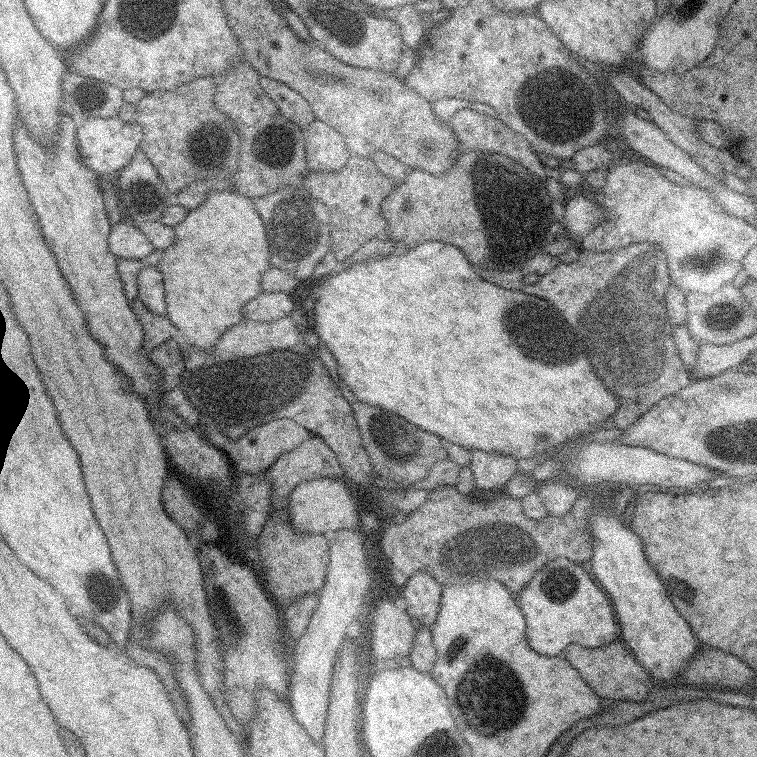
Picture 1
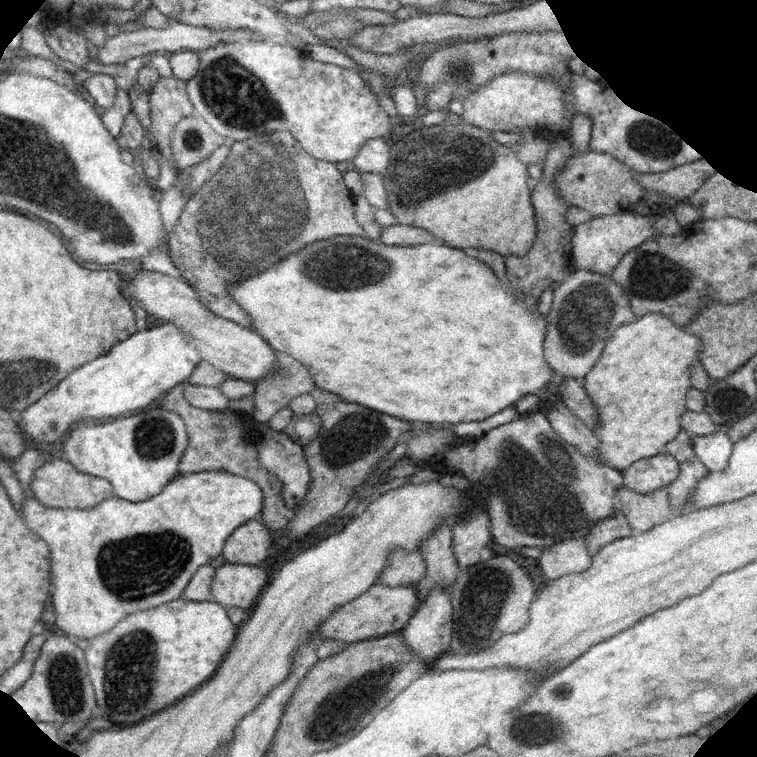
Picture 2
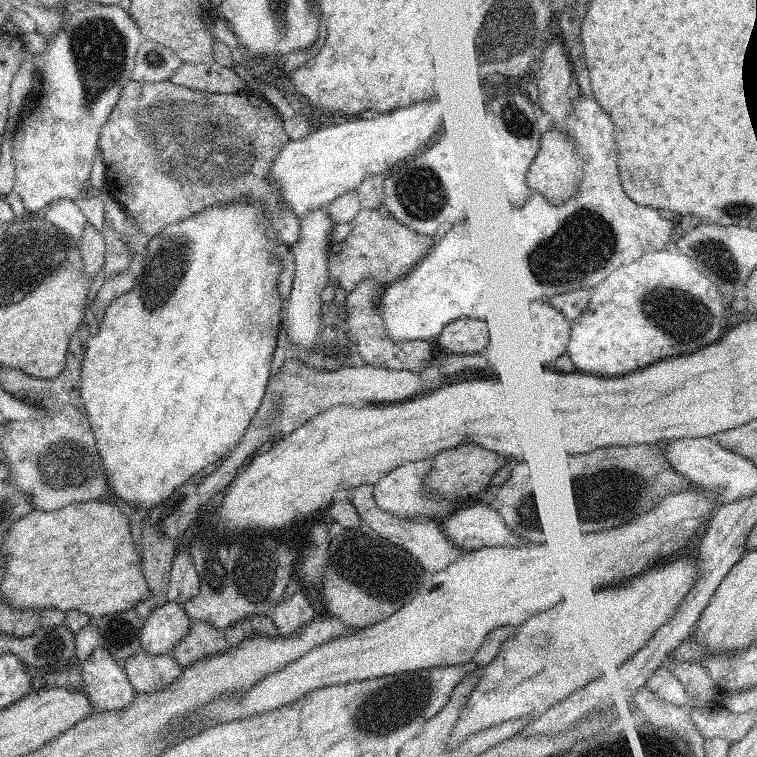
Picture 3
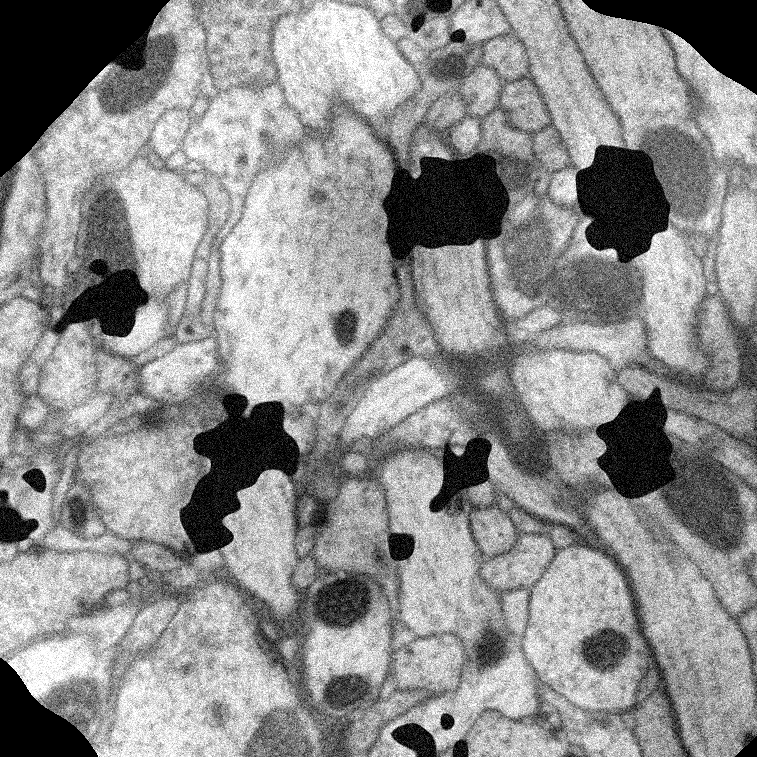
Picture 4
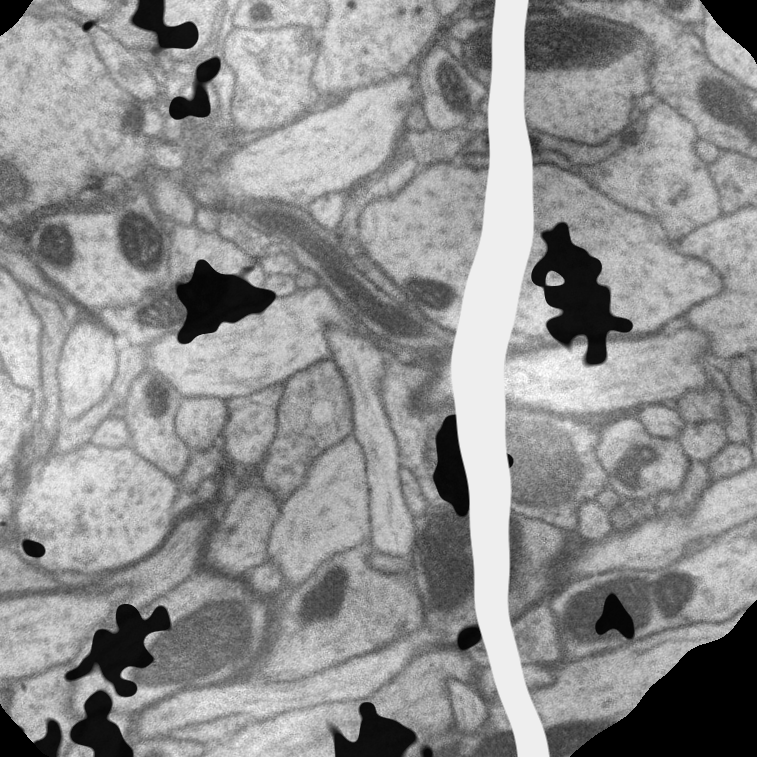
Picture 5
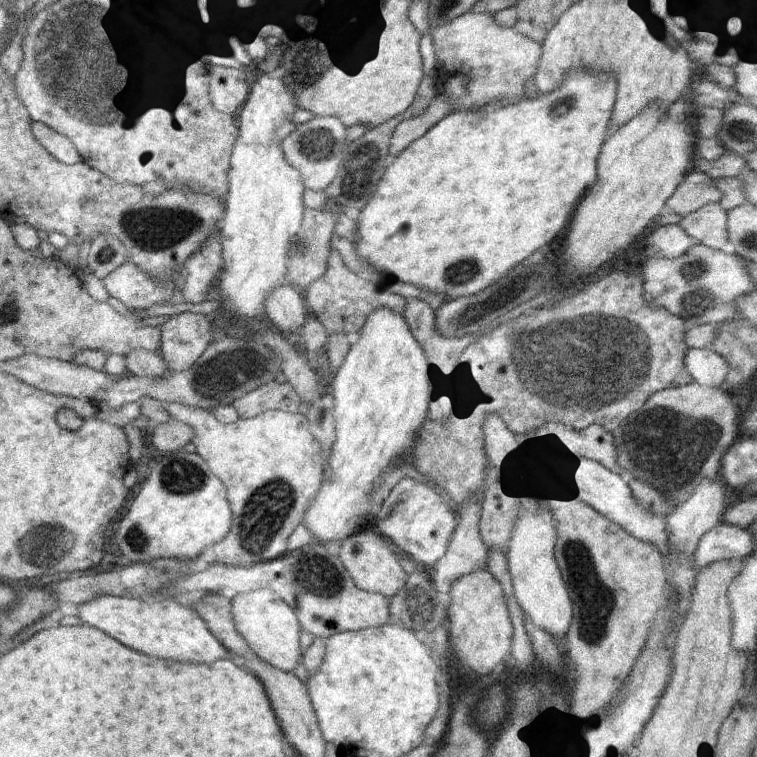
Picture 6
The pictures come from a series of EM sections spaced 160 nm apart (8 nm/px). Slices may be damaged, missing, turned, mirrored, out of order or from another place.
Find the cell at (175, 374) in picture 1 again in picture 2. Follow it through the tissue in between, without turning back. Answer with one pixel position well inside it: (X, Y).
(605, 531)

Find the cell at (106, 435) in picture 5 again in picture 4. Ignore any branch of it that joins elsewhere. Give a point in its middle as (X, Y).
(516, 601)

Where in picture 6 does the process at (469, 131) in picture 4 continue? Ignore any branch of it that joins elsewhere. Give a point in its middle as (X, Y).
(671, 242)

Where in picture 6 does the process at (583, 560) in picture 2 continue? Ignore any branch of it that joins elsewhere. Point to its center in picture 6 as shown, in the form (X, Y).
(705, 367)

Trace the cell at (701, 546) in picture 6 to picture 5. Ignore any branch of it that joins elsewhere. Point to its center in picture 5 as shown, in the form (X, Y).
(469, 710)

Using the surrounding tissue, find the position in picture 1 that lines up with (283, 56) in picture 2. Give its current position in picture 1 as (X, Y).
(689, 195)

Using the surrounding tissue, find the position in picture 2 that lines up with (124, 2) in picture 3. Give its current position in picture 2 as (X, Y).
(177, 83)

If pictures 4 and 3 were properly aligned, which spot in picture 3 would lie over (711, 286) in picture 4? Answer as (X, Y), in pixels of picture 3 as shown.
(462, 664)

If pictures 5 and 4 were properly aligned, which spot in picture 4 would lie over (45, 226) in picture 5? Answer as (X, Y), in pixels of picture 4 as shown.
(307, 704)

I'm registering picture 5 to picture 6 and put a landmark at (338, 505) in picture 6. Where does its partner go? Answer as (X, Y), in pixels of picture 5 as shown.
(215, 358)

